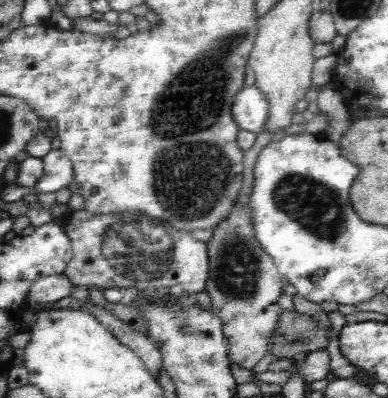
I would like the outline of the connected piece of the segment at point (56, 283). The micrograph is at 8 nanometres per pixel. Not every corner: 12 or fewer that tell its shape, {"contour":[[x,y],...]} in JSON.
{"contour":[[66,273],[38,278],[27,303],[46,305],[74,288]]}

